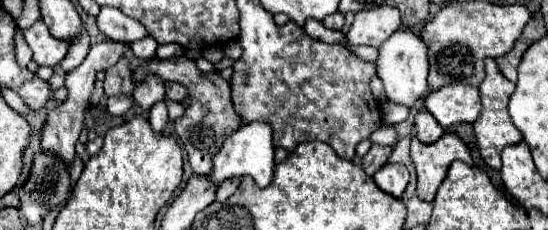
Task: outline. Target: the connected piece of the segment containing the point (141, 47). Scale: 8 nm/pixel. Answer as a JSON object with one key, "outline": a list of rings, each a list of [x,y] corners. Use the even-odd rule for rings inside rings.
{"outline":[[[147,35],[147,37],[143,37],[143,39],[135,41],[135,43],[131,43],[129,47],[131,47],[131,51],[135,53],[135,57],[139,57],[139,59],[151,59],[151,57],[155,57],[157,41]]]}

